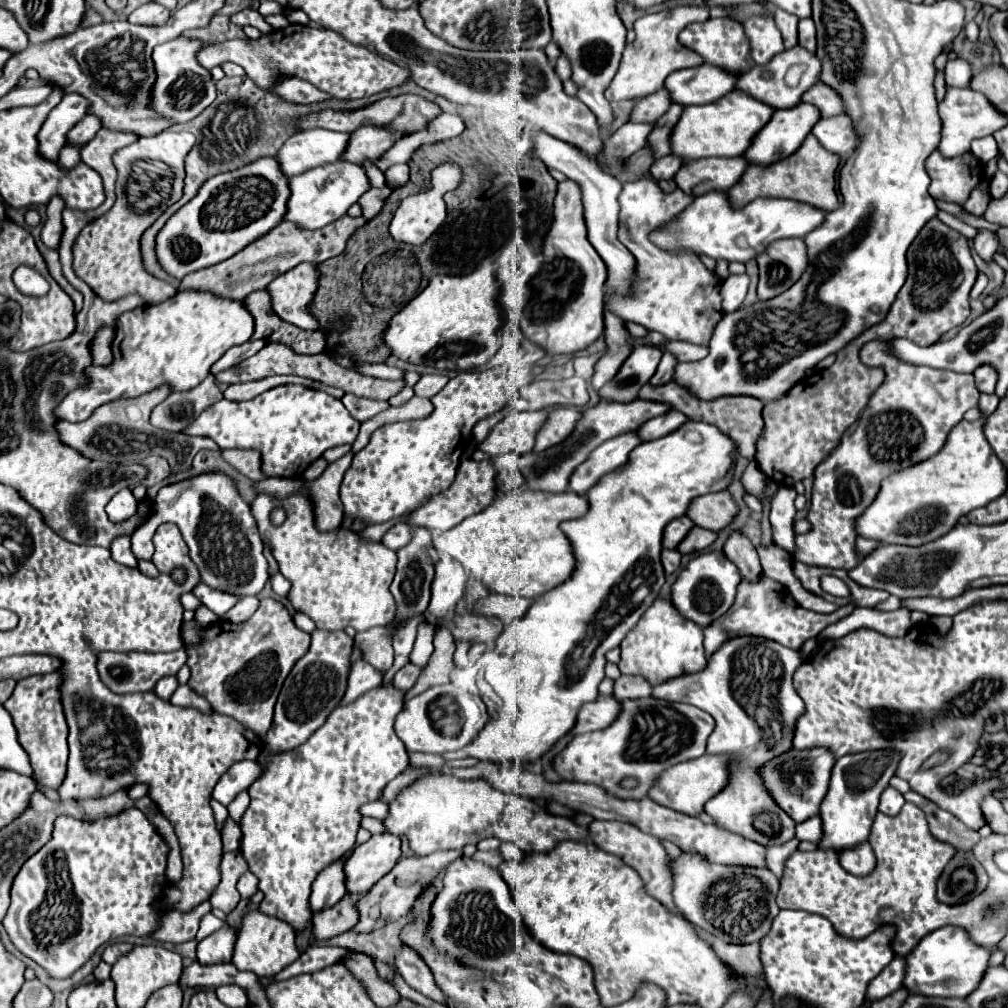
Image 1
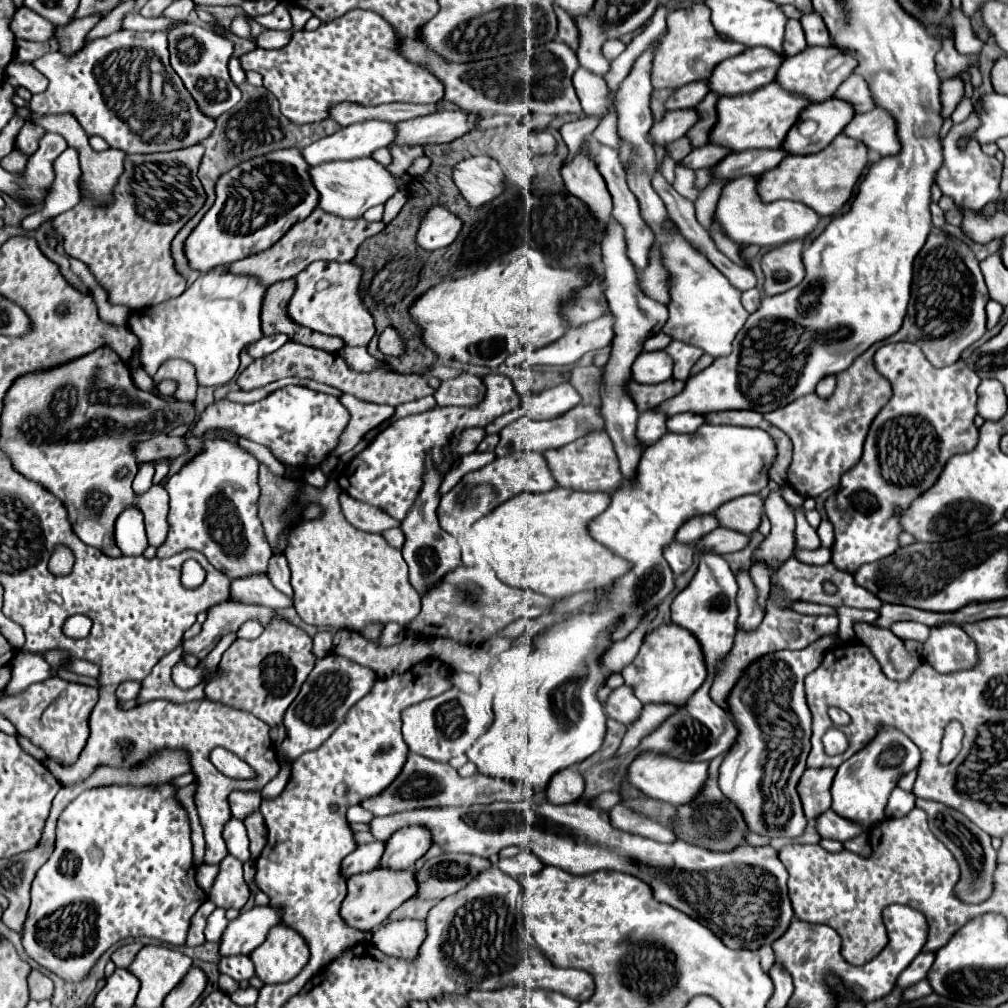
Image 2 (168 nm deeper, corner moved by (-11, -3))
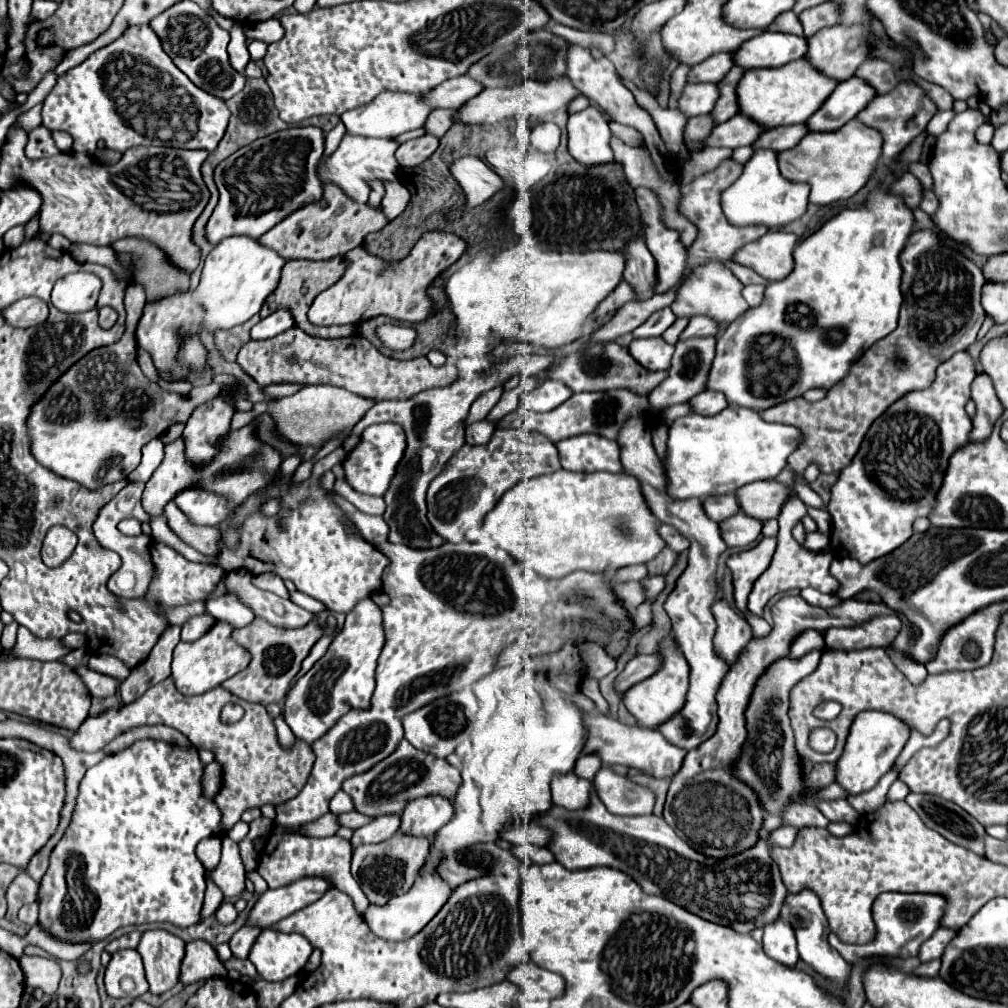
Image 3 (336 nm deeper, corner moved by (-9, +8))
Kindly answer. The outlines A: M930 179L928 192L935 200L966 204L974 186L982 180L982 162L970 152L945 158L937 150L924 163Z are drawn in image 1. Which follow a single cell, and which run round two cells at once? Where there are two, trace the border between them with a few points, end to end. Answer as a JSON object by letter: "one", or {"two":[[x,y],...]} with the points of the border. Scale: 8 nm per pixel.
{"A":"one"}

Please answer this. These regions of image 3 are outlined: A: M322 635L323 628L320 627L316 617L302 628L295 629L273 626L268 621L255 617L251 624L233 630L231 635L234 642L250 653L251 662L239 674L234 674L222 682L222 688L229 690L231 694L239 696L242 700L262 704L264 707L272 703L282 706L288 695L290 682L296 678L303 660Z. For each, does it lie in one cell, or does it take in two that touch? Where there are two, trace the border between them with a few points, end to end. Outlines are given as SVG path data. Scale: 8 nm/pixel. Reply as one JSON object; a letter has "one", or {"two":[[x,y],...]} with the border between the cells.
{"A":"one"}

